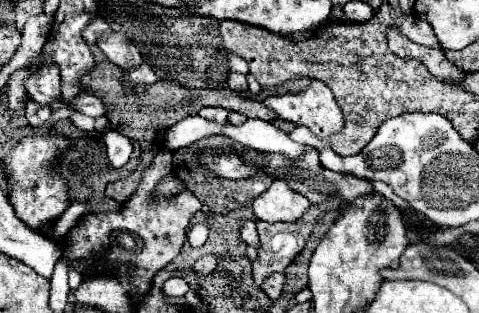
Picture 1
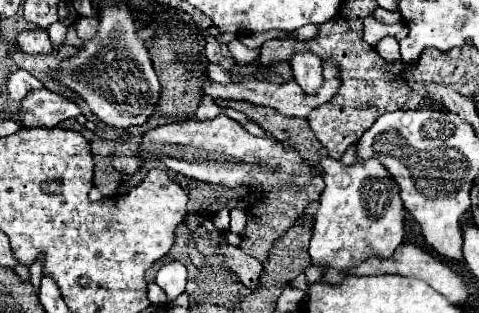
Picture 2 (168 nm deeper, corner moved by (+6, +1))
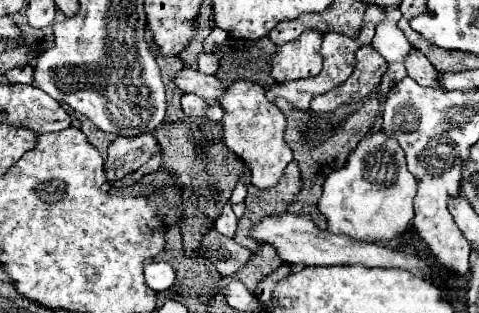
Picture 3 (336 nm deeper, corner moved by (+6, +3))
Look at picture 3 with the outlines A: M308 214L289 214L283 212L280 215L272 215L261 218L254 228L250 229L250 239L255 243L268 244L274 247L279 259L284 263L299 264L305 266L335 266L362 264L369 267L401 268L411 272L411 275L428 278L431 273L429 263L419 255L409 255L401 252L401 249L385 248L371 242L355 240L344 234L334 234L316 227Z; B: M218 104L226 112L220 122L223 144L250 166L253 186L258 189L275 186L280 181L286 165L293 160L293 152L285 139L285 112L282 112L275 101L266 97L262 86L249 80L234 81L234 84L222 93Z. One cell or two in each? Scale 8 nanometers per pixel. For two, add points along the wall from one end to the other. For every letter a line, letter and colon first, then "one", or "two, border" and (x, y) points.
A: one
B: one

